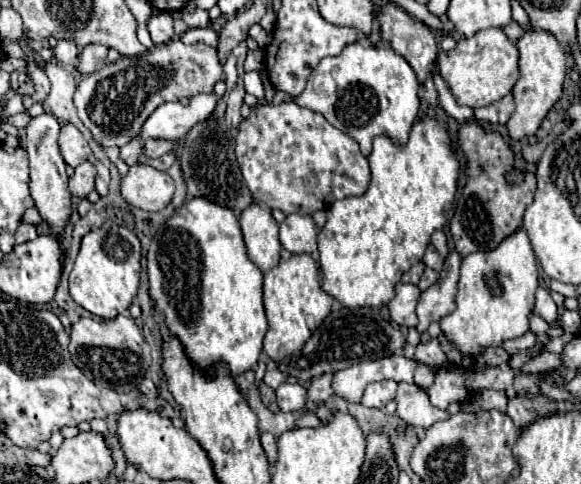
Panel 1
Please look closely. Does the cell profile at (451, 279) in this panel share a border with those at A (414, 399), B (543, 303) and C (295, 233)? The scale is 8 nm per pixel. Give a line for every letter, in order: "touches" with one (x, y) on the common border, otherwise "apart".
A: apart
B: apart
C: apart

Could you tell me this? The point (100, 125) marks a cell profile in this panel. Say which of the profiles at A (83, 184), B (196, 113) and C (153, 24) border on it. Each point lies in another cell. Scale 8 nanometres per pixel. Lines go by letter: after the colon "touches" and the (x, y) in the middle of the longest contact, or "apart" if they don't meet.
A: apart
B: touches (152, 113)
C: touches (165, 41)

